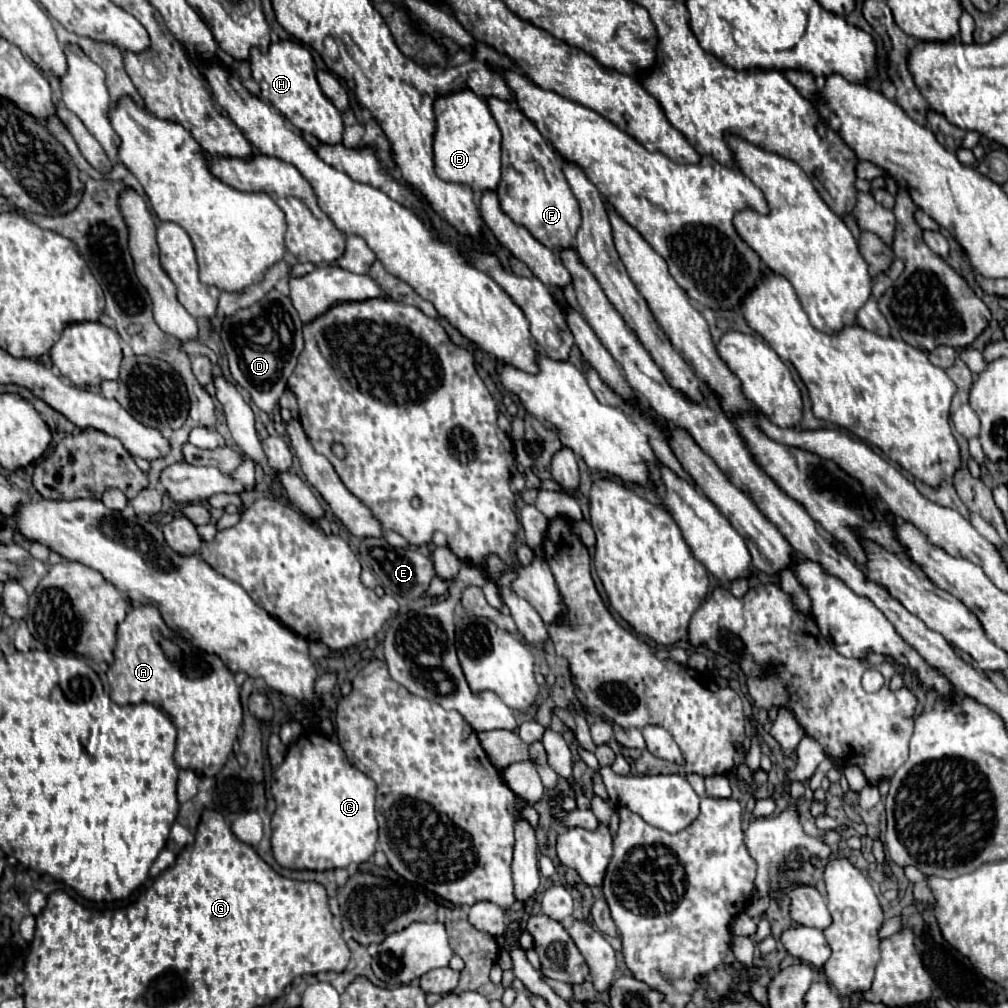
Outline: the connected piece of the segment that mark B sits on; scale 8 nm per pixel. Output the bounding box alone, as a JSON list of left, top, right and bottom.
[435,91,501,191]

